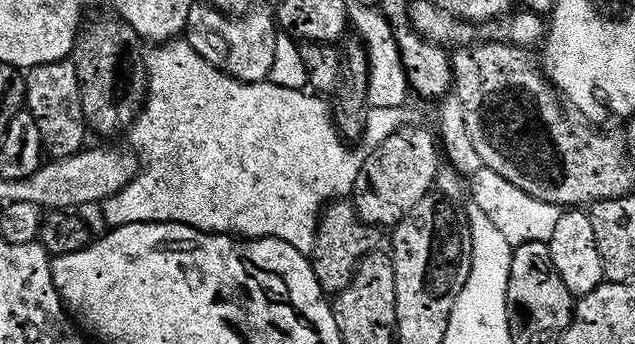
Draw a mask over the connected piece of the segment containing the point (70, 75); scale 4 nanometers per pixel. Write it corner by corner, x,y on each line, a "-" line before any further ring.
71,60
31,69
26,81
26,106
43,126
41,138
45,151
49,155
51,152
51,157
56,160
68,159
83,151
84,140
88,134
82,110
80,83

